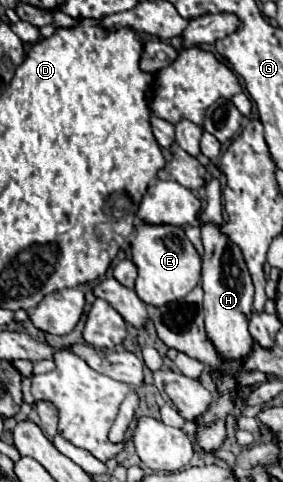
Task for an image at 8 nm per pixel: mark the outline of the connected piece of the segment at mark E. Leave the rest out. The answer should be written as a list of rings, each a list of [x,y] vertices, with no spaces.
[[[137,221],[135,229],[137,229],[137,235],[131,241],[131,259],[139,271],[137,283],[135,283],[135,293],[139,295],[139,299],[147,305],[161,307],[165,303],[171,303],[171,301],[185,297],[201,281],[201,257],[197,255],[195,247],[187,239],[185,231],[181,227],[175,227],[175,225],[149,225],[143,221]]]

